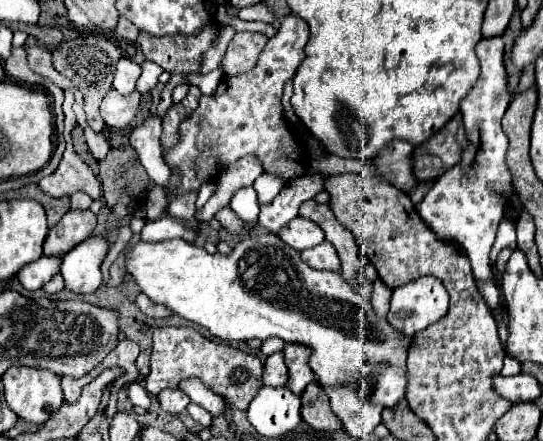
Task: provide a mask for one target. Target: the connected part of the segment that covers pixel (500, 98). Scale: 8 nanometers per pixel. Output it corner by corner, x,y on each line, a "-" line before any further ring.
499,36
483,38
477,44
475,52
479,58
481,74
459,106
465,124
467,148
463,150
461,160
435,180
423,202
417,206
417,212
439,238
459,242
459,246
467,252
471,260
475,276
479,280
489,280
493,278
489,266
489,252
495,242
499,222
503,220
507,202
515,192
511,170
505,162
509,140
501,130
501,118
513,100
513,90
507,86
503,40

